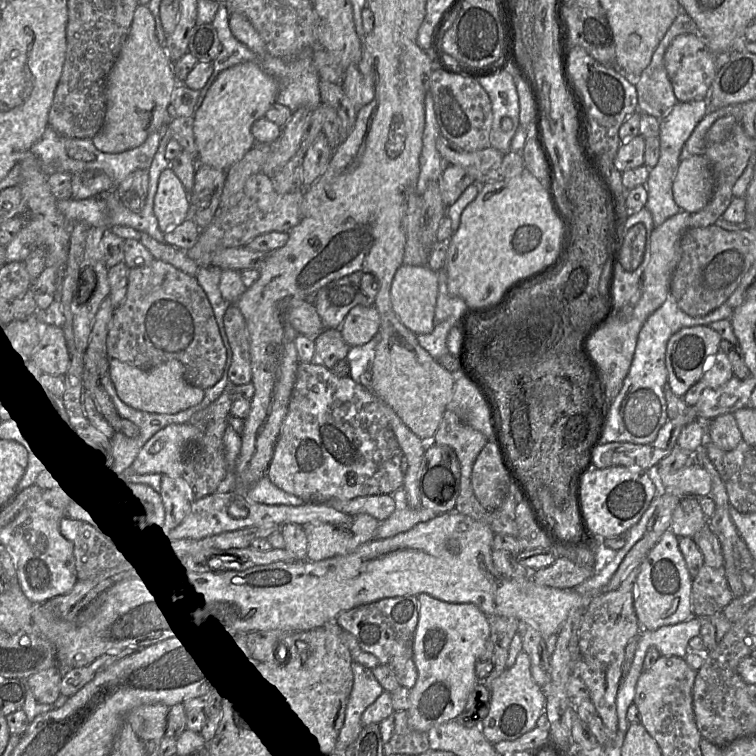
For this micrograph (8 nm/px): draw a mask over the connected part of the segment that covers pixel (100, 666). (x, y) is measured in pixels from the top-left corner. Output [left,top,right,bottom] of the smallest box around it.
[60,648,136,697]

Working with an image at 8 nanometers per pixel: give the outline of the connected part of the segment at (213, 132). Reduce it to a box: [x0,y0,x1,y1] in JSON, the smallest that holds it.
[192,62,278,171]

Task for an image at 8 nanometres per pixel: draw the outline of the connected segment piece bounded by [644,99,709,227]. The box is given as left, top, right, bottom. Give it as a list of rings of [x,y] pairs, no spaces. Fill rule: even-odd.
[[[707,99],[691,102],[677,102],[663,119],[660,119],[660,156],[655,167],[649,170],[644,184],[647,189],[646,207],[650,211],[654,227],[660,226],[669,217],[683,211],[674,201],[672,184],[680,163],[682,148],[697,124],[709,111]]]

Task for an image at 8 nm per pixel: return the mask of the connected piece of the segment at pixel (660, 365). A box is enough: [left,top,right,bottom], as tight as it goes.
[599,293,734,444]

